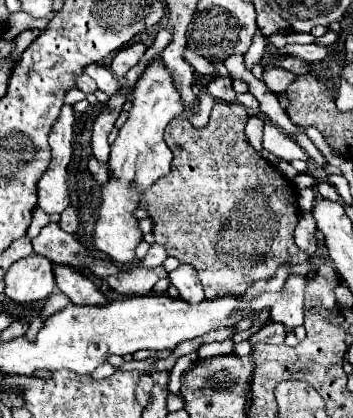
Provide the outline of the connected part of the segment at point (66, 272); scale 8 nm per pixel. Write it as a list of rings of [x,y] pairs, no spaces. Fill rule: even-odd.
[[[55,267],[55,281],[57,287],[75,303],[75,305],[105,305],[107,297],[95,287],[91,279],[87,279],[81,271],[75,271],[73,267]]]

